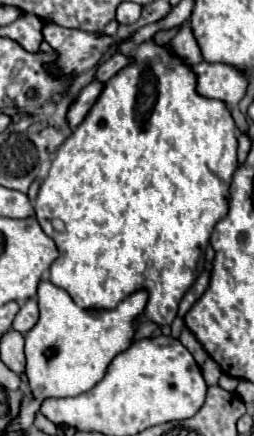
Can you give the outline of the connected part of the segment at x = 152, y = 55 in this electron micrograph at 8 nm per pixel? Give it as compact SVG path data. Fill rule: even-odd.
M154 38L146 40L146 42L138 44L138 48L130 54L130 58L132 58L132 64L124 66L116 76L112 76L108 82L104 82L102 94L98 96L96 104L90 108L90 112L86 114L82 124L56 150L56 156L52 160L52 168L50 168L46 180L40 184L40 192L34 202L34 210L36 210L38 224L56 242L56 248L58 248L58 258L50 266L50 282L64 288L80 308L94 308L94 310L114 308L114 306L118 306L118 302L122 302L134 290L146 288L150 298L148 298L144 314L150 320L154 320L158 326L164 326L164 324L172 324L172 320L176 318L180 298L184 296L184 292L192 286L192 282L198 276L196 266L198 266L204 246L208 246L212 228L216 226L216 222L220 218L226 216L228 186L230 186L230 178L232 178L234 170L238 168L238 162L236 162L238 138L236 138L236 124L234 124L234 118L232 118L228 106L222 100L212 100L212 98L200 96L196 92L198 76L192 70L192 66L188 66L182 58L178 58L174 52L170 52L164 44L156 44ZM54 218L60 218L64 222L64 232L54 230L54 226L52 226Z

